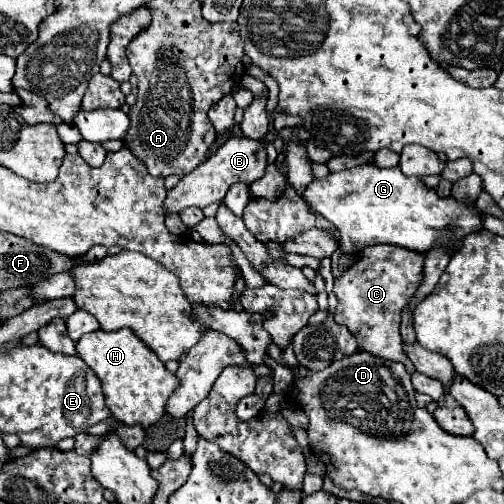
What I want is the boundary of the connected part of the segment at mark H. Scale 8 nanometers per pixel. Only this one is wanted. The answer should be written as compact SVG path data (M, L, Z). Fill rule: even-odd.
M124 327L114 333L94 331L76 343L76 351L102 381L106 407L118 421L126 425L142 425L146 429L164 415L168 395L172 393L172 387L178 385L176 375L164 367L156 353L138 339L132 329Z

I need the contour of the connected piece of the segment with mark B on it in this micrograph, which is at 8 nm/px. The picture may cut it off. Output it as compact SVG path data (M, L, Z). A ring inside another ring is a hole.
M230 137L230 141L226 141L214 155L210 155L200 167L196 167L192 173L184 175L180 179L180 183L168 191L168 197L164 201L164 209L172 211L172 213L180 213L186 207L206 207L210 203L222 201L226 191L234 185L234 183L246 183L252 185L256 179L260 179L266 171L268 165L268 155L266 149L262 147L262 141L254 141L254 139L240 139L240 137Z

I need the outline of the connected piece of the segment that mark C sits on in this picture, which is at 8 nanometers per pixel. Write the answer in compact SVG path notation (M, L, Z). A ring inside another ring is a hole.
M374 245L356 255L356 263L334 281L334 293L340 299L334 311L334 321L348 327L356 337L358 347L386 361L400 361L408 367L408 357L402 351L400 311L416 291L422 277L424 257L408 253L396 245Z

